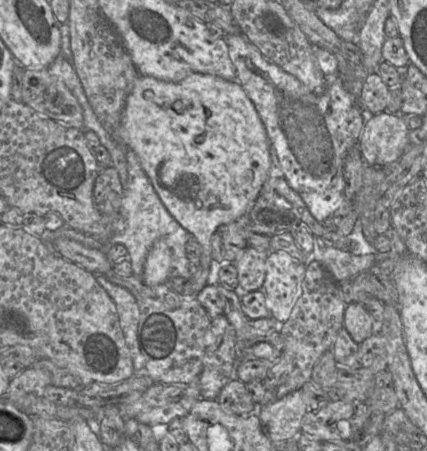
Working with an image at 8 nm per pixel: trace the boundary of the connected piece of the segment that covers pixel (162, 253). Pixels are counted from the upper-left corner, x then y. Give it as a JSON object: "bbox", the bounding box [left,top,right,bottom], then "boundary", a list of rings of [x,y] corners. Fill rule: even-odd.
{"bbox":[142,239,172,286],"boundary":[[[158,239],[149,250],[142,272],[142,281],[147,286],[169,282],[172,253],[164,239]]]}

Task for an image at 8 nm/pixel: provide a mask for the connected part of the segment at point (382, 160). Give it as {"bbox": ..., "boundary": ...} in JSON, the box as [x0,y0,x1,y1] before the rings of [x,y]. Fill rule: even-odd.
{"bbox":[357,113,411,165],"boundary":[[[366,113],[357,146],[367,165],[394,164],[400,160],[411,143],[411,134],[401,113]]]}

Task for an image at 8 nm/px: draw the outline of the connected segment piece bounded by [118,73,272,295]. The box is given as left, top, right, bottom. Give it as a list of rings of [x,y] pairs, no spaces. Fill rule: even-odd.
[[[191,73],[177,83],[140,75],[126,99],[118,141],[138,156],[167,210],[200,243],[200,266],[190,278],[196,295],[208,284],[213,234],[221,225],[249,214],[270,172],[270,142],[253,102],[237,81],[210,74]]]

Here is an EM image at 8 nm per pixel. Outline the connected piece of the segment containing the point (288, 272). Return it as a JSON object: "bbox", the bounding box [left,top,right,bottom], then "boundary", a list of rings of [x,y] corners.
{"bbox":[261,251,306,323],"boundary":[[[269,251],[266,274],[261,291],[271,317],[278,323],[286,322],[302,293],[306,264],[285,251]]]}

